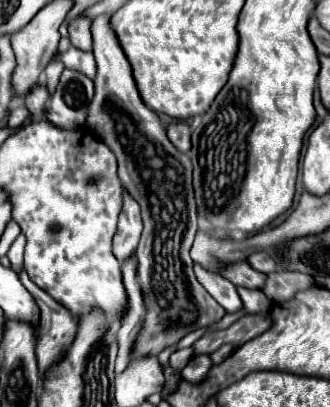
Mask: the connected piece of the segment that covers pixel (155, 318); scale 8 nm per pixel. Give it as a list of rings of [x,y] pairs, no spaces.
[[[97,16],[93,24],[93,54],[97,62],[97,76],[95,76],[95,96],[87,110],[85,126],[93,128],[93,132],[103,140],[119,162],[119,178],[125,186],[125,190],[139,202],[141,216],[143,216],[143,240],[139,242],[139,248],[135,252],[137,260],[137,278],[143,292],[145,302],[145,316],[141,318],[139,328],[135,330],[135,340],[131,348],[131,362],[145,358],[145,356],[159,356],[165,348],[175,348],[177,342],[197,330],[205,328],[217,320],[223,318],[223,308],[211,300],[211,294],[199,284],[195,272],[193,272],[193,260],[189,256],[189,250],[193,246],[195,234],[197,234],[197,210],[193,200],[193,186],[191,186],[191,160],[187,154],[173,148],[171,140],[167,138],[167,132],[159,120],[159,116],[149,110],[131,76],[131,66],[127,64],[127,58],[123,56],[123,50],[119,48],[119,42],[115,40],[115,32],[111,32],[109,18]]]

